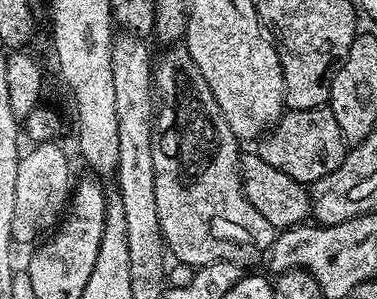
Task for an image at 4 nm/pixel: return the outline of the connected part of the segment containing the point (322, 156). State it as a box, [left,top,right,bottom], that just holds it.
[256,108,348,184]

